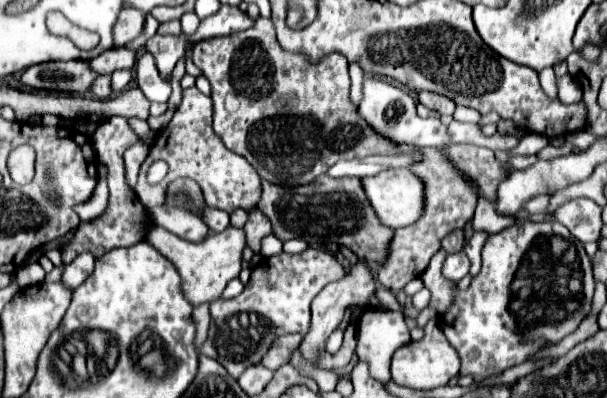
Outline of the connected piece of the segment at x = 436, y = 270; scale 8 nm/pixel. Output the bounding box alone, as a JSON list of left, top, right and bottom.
[416,250,456,328]

